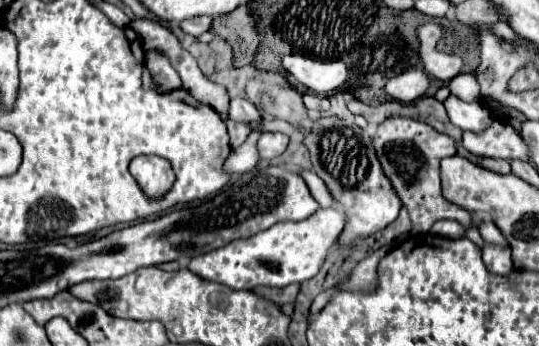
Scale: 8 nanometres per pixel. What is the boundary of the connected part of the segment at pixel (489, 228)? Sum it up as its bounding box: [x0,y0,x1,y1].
[478,221,506,245]

